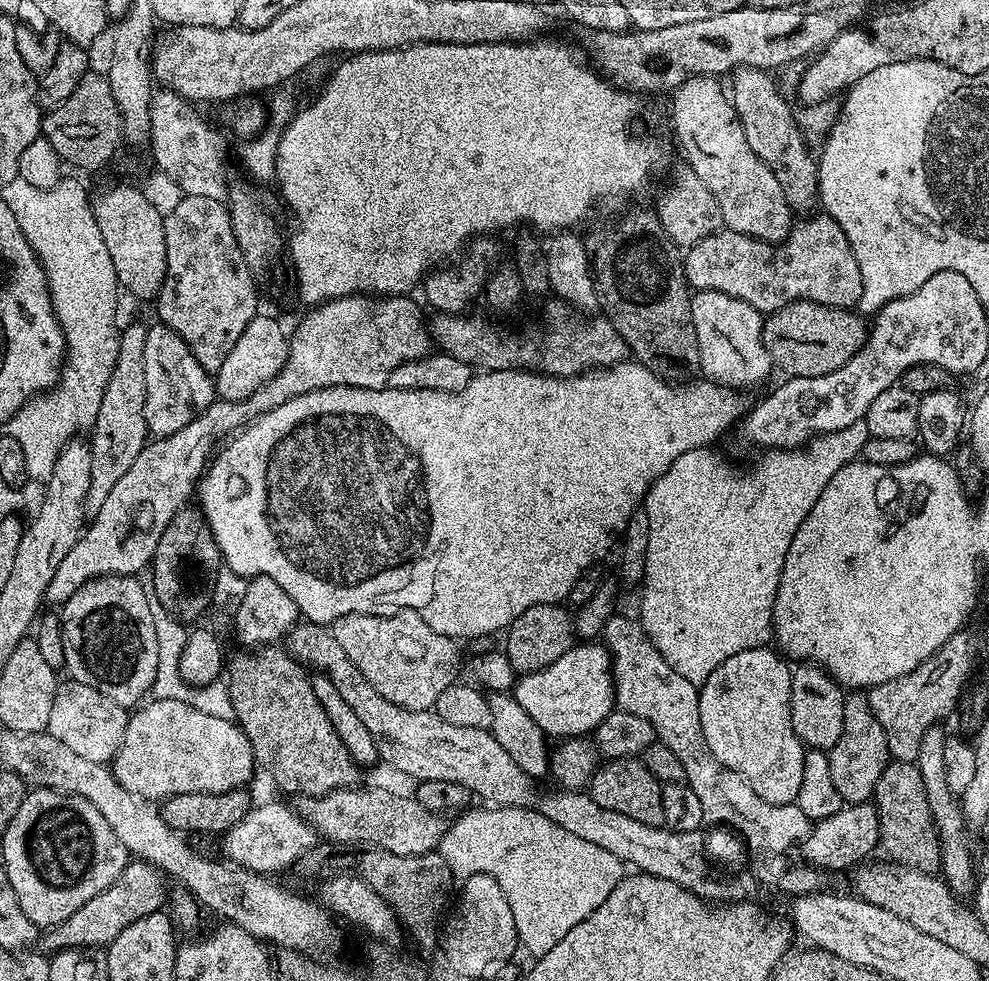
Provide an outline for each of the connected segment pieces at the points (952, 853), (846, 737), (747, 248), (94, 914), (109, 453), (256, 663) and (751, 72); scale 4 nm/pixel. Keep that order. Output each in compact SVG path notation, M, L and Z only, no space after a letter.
M929 726L922 734L922 744L918 746L918 758L914 762L918 774L922 774L922 786L926 786L926 802L934 818L934 826L940 835L940 866L942 879L956 894L970 893L972 882L972 856L968 853L969 829L964 822L964 812L960 809L959 799L946 782L946 742L948 736L940 726Z
M852 694L844 702L844 729L842 738L827 749L830 762L830 779L838 789L844 804L867 804L875 797L878 778L890 762L888 754L888 735L878 726L874 714L868 708L863 695Z
M819 215L793 223L788 235L775 246L744 232L714 232L687 249L684 276L693 289L730 292L762 314L777 312L794 300L813 300L836 308L859 305L864 279L858 258L854 258L854 250L836 219Z
M139 858L133 859L124 867L123 874L110 887L102 890L102 894L94 894L94 898L90 898L90 902L78 906L78 910L74 910L74 914L70 914L70 918L66 918L61 924L47 929L39 937L39 947L44 947L48 954L55 954L65 950L103 949L105 946L112 944L114 938L118 938L118 934L122 934L122 930L126 930L126 926L130 926L130 922L138 922L138 918L159 911L165 905L166 896L164 900L163 879L165 880L165 877L153 865Z
M132 324L119 333L120 345L110 382L102 396L102 406L98 408L98 418L90 429L90 488L86 501L89 509L95 510L106 502L106 494L114 490L114 485L134 463L134 458L144 449L149 439L148 423L144 417L144 404L149 400L144 355L146 354L146 334L148 324Z
M280 646L244 650L241 656L229 659L226 664L235 723L246 734L257 765L272 775L278 787L291 794L324 796L335 788L353 787L359 781L356 779L361 769L348 756L330 726L330 718L326 718L318 698L314 698L312 676L295 656L283 647L276 647Z
M763 68L736 69L730 76L730 99L746 130L746 142L750 142L754 154L774 170L774 178L778 178L778 186L782 186L782 194L788 199L788 207L799 210L807 204L817 203L820 191L818 164L813 157L812 160L808 157L809 145L798 123L797 113L792 113L787 98L768 76L771 75Z

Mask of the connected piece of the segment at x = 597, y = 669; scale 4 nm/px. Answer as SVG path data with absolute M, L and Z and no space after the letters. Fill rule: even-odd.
M580 642L569 652L562 654L558 662L550 662L537 672L519 677L514 689L518 706L534 718L534 722L549 737L580 738L595 733L602 718L614 710L614 661L611 651L600 642ZM588 732L588 733L584 733Z

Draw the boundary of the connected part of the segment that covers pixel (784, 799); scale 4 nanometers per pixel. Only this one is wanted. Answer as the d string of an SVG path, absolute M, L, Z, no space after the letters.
M761 646L750 650L742 650L742 654L734 654L734 658L726 658L726 662L722 662L717 666L710 674L710 678L706 678L706 682L699 685L700 725L702 726L702 735L706 738L706 746L710 746L714 758L718 758L718 762L722 762L722 766L737 772L750 786L750 790L754 790L754 794L758 794L758 798L762 798L771 804L791 804L798 794L798 786L802 784L802 762L806 749L792 729L792 695L790 694L792 668L787 663L784 663L785 665L780 664L781 657L771 647L769 648Z

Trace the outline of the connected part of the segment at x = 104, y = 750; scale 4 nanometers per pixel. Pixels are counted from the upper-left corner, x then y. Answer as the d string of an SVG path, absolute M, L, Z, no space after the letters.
M69 679L68 684L61 683L54 694L54 706L50 706L50 722L46 731L58 742L70 746L82 758L90 762L108 764L115 760L116 752L122 746L129 713L114 698L102 694L94 686Z

